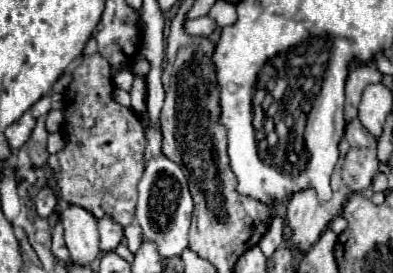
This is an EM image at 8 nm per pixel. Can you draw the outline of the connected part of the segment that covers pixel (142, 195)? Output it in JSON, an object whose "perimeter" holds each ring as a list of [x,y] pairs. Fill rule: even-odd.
{"perimeter":[[[164,155],[148,161],[144,177],[138,183],[136,221],[142,227],[142,237],[158,243],[162,257],[180,255],[188,247],[188,227],[190,227],[192,207],[194,203],[182,169]]]}

